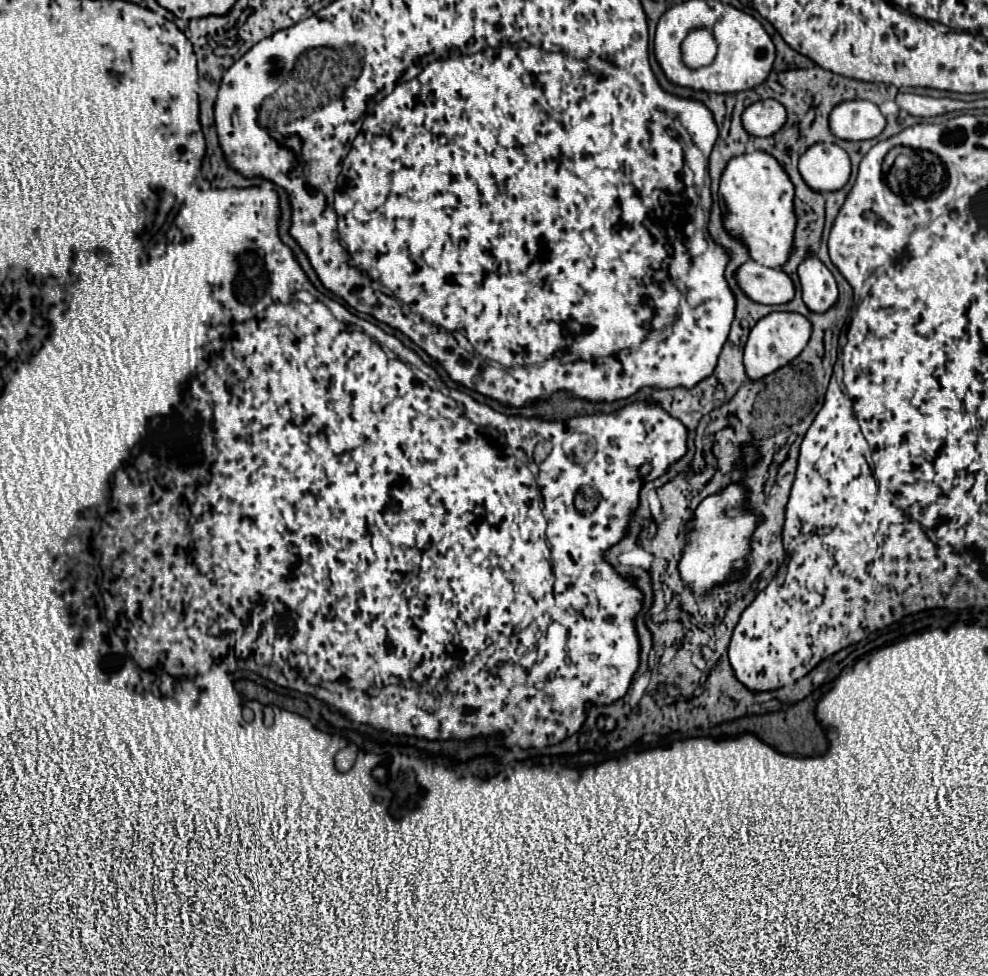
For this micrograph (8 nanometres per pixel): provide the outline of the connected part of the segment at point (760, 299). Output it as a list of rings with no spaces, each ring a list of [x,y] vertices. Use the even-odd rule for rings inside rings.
[[[748,260],[736,270],[734,278],[740,290],[758,304],[786,304],[794,298],[794,284],[780,268],[766,268]]]

